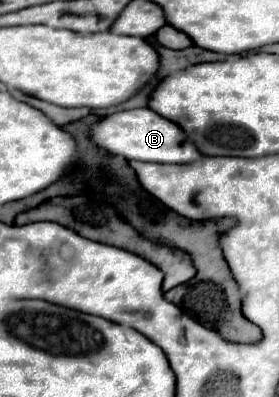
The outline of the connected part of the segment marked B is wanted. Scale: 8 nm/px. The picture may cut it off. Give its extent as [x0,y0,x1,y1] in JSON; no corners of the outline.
[91,109,201,165]

